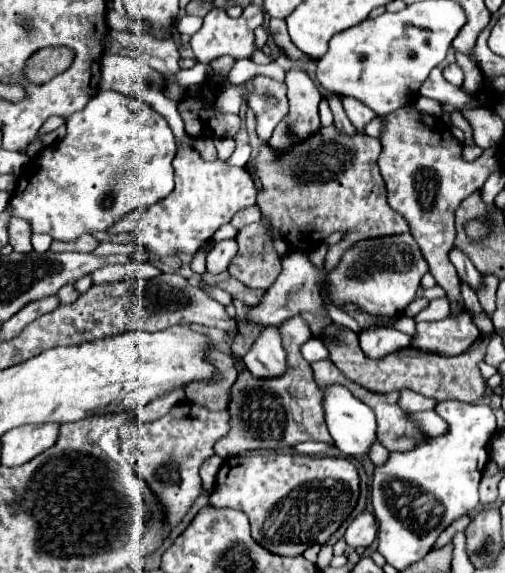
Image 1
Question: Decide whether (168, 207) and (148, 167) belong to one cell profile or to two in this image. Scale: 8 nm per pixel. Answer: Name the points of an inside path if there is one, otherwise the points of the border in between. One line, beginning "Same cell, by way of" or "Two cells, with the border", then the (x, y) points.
Two cells, with the border (127, 213), (133, 212), (134, 209), (145, 209), (147, 206), (161, 201), (172, 192), (172, 189), (175, 187), (173, 162), (177, 155), (178, 145)

